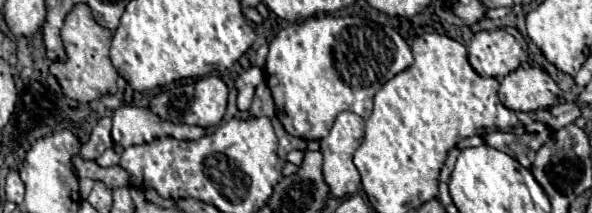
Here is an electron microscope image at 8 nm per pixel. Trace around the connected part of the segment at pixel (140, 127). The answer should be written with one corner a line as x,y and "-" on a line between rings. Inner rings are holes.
132,106
114,110
112,122
114,122
112,126
113,148
119,154
128,146
144,144
144,142
150,142
152,138
172,136
172,138
182,138
182,140
196,140
204,136
206,132
200,126
172,124
168,120
160,120
154,112
148,112
148,108
132,108

